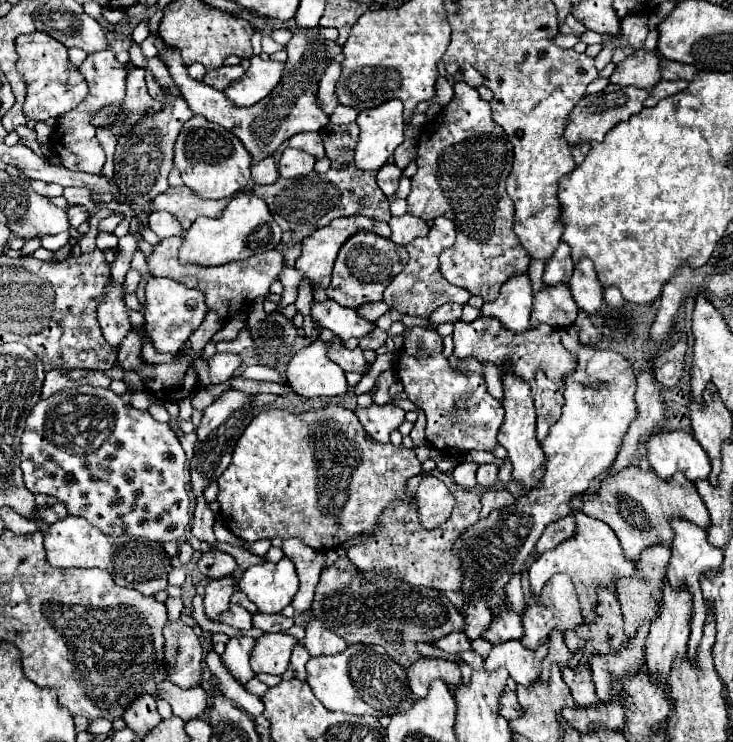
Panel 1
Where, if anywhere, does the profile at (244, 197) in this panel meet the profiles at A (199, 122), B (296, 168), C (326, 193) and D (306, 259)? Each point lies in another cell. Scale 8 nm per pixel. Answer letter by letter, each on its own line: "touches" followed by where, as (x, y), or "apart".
A: touches (240, 190)
B: apart
C: touches (270, 213)
D: apart

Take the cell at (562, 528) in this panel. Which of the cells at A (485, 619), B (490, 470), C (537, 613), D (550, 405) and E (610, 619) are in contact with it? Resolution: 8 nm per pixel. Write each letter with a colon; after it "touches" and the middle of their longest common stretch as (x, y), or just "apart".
A: touches (546, 527)
B: apart
C: apart
D: apart
E: apart

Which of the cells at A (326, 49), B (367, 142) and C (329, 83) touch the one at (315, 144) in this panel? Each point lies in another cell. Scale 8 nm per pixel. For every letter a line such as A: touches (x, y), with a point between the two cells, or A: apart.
A: touches (303, 131)
B: apart
C: apart

